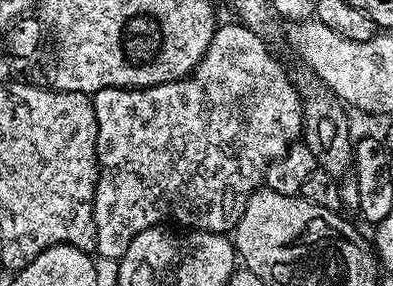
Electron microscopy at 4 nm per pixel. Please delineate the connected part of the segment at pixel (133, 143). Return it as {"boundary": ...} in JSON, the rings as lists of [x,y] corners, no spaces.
{"boundary":[[[238,22],[231,24],[220,23],[213,34],[213,42],[209,42],[209,50],[201,58],[201,62],[183,80],[165,82],[148,88],[106,88],[94,93],[95,117],[97,118],[97,158],[99,159],[99,181],[95,187],[95,201],[93,202],[93,222],[95,223],[95,252],[103,255],[111,262],[117,262],[125,254],[129,242],[141,230],[153,228],[164,223],[168,216],[176,220],[176,225],[186,226],[200,232],[230,233],[235,223],[247,205],[247,199],[255,193],[256,188],[264,183],[267,167],[277,158],[287,153],[288,148],[302,137],[305,131],[303,122],[303,102],[299,99],[299,92],[294,86],[292,77],[287,76],[283,64],[267,49],[267,40],[256,35],[245,25]]]}

